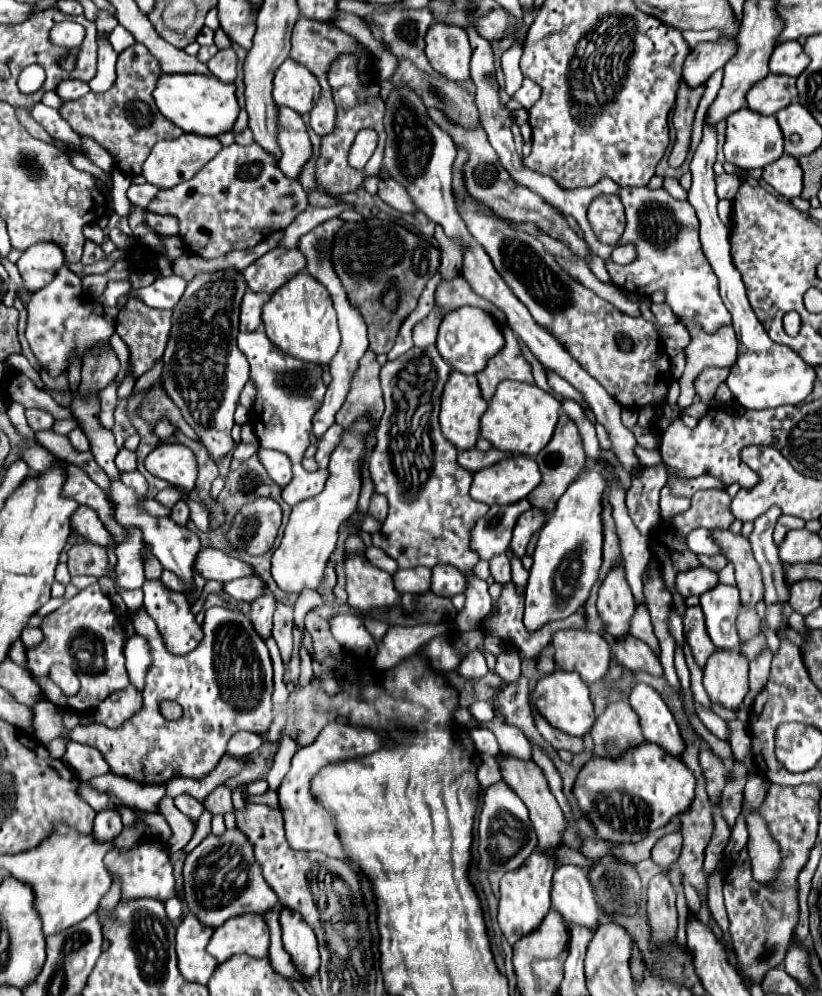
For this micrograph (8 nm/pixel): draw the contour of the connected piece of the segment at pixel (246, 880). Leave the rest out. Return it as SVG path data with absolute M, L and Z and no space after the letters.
M237 828L225 830L221 836L209 834L191 854L187 854L183 880L187 908L211 928L217 928L239 914L263 914L279 906L279 896L269 884L265 884L261 866L253 856L253 844Z

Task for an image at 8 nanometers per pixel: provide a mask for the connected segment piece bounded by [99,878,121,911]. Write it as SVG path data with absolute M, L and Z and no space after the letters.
M114 878L111 888L103 896L99 903L99 909L109 911L112 910L121 899L121 884L117 878Z

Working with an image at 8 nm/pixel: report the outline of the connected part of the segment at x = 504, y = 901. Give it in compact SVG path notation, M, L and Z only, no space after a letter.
M535 850L529 860L517 872L507 872L501 878L501 898L499 898L499 928L507 942L513 946L519 938L527 936L541 924L545 914L551 908L551 878L555 872L555 860L545 852Z

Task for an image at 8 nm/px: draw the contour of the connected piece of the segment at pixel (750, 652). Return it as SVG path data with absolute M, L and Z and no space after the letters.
M753 638L753 640L749 640L749 642L741 642L741 644L739 644L741 652L743 652L749 660L753 660L765 646L767 646L767 644L765 644L765 638Z

